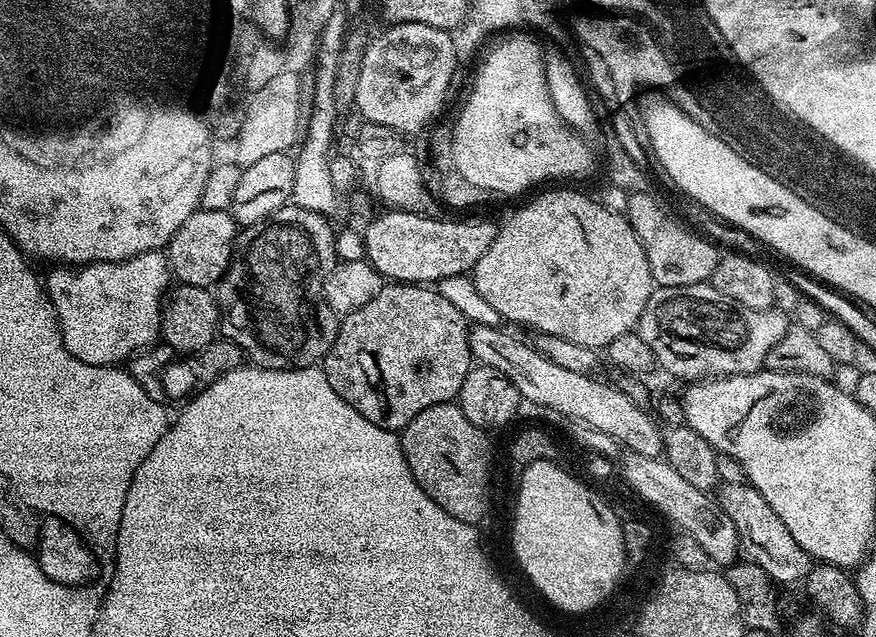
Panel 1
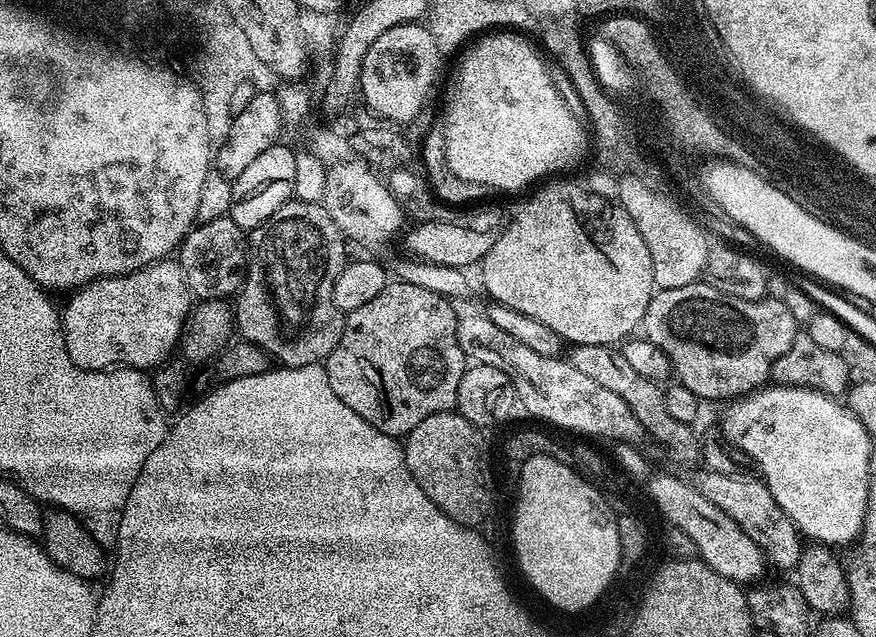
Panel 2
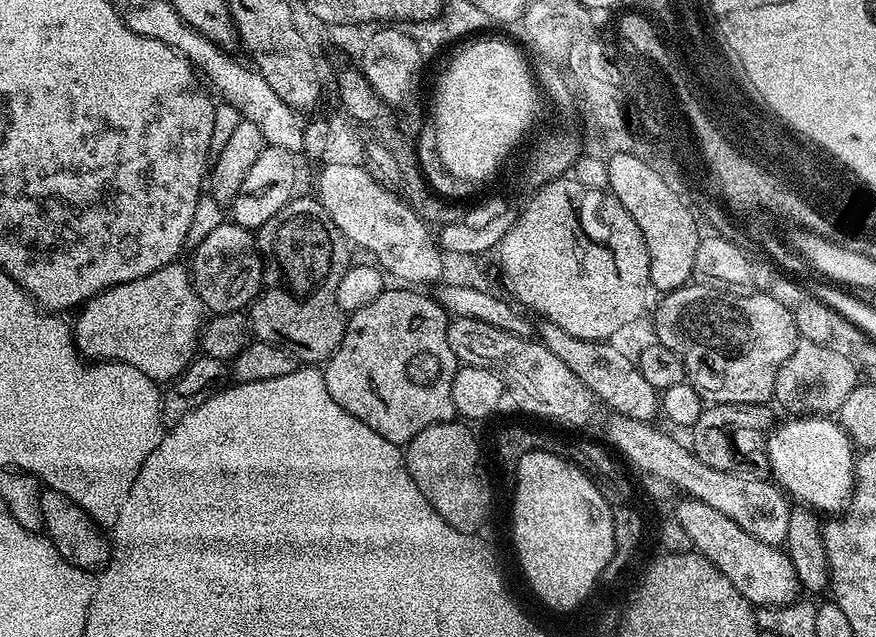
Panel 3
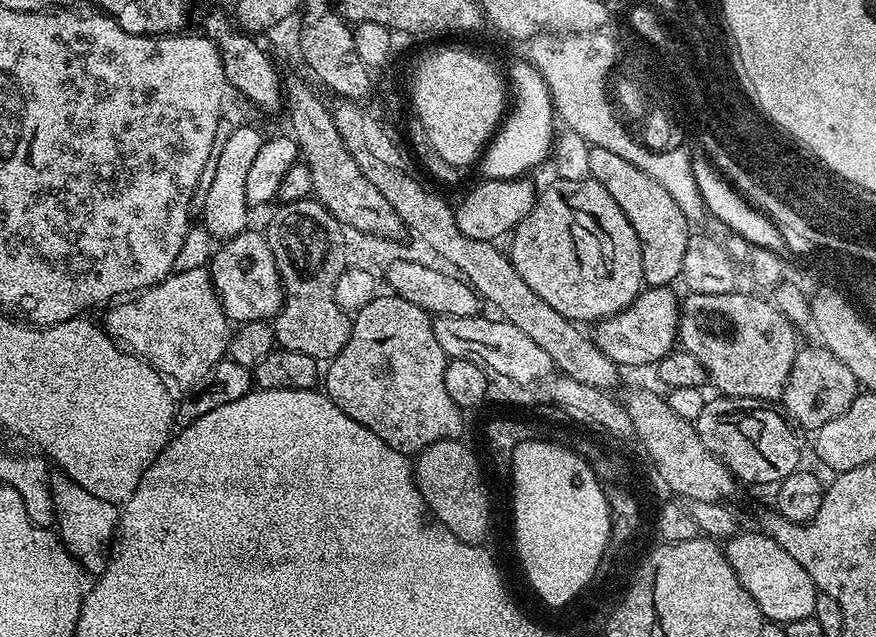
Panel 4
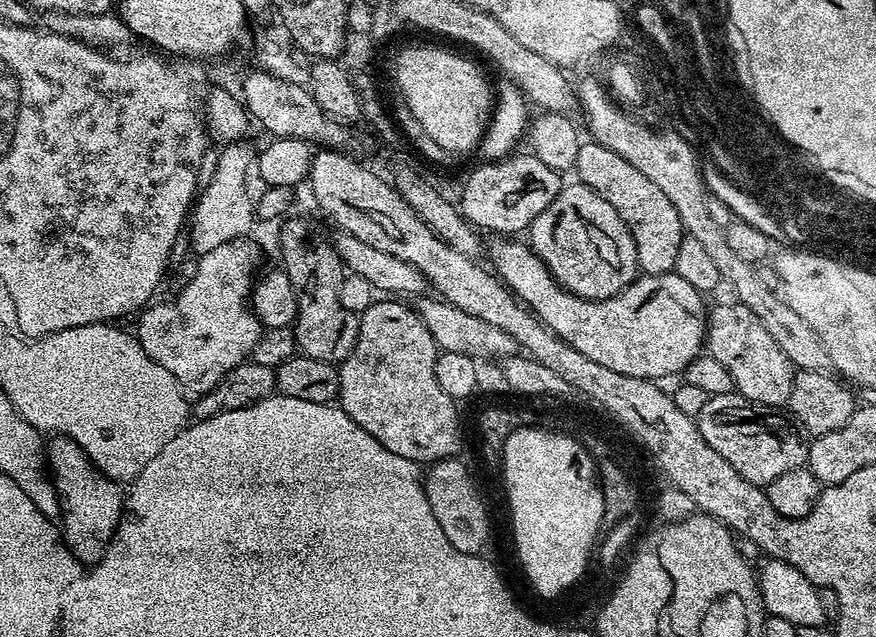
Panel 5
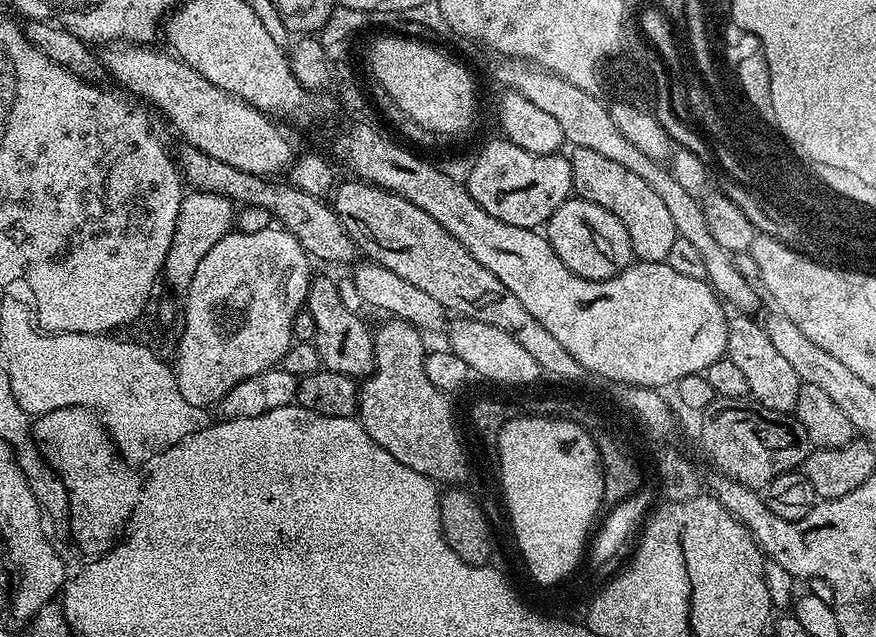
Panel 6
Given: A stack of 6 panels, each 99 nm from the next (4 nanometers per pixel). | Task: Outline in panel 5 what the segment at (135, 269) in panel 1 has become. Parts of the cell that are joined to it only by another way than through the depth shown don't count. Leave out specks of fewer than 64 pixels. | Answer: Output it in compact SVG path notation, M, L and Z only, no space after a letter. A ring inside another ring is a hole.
M241 238L239 240L231 240L226 242L226 246L218 246L214 250L203 253L199 257L200 265L196 268L196 273L188 280L188 285L180 292L180 297L177 298L173 304L168 304L163 308L162 305L153 303L151 306L145 307L143 311L139 313L136 328L134 327L134 335L140 344L147 344L148 353L152 356L156 356L156 359L160 360L161 364L168 365L172 368L176 375L180 376L180 380L187 385L187 388L191 388L191 397L199 398L204 396L208 392L212 392L222 382L222 378L226 378L226 374L230 374L230 370L234 370L240 364L245 363L251 357L252 351L256 349L260 344L260 338L262 335L262 325L260 319L252 311L252 305L250 303L250 297L252 295L252 286L257 279L258 271L256 272L256 248L252 244L247 244L247 239Z

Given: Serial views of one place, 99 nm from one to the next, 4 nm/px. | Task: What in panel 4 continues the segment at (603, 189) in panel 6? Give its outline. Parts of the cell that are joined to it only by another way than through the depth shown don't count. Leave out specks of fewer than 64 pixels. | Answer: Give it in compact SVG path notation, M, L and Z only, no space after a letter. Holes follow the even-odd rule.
M590 147L590 166L588 174L597 180L618 202L622 214L634 226L634 234L640 239L642 250L642 274L644 283L649 288L666 288L680 280L682 258L686 258L686 242L690 235L690 221L682 210L678 210L678 202L670 198L670 193L663 186L658 186L650 174L642 174L638 166L626 162L626 158L618 158L610 150Z

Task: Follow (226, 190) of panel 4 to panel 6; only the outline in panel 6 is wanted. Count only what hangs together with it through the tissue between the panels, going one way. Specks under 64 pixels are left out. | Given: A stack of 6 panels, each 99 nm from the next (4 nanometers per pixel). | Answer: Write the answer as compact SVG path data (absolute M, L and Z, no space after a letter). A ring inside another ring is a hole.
M192 190L182 198L178 222L174 226L174 238L166 254L162 273L163 283L168 283L174 291L180 292L179 294L187 293L194 278L194 270L198 270L198 262L202 262L202 258L206 258L206 254L214 250L214 242L218 242L226 233L233 231L232 208L234 209L233 201L209 192Z

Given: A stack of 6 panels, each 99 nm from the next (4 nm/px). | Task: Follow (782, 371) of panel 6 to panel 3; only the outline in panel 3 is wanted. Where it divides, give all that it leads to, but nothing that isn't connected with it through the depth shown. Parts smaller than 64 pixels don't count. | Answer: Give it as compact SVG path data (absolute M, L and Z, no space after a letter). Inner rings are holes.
M689 282L683 288L676 288L673 292L663 293L659 297L660 305L656 308L656 336L655 339L659 343L666 345L670 350L674 350L682 358L684 363L684 375L687 383L694 386L694 390L698 390L698 394L703 398L705 405L714 404L759 404L767 405L767 400L771 401L776 395L774 390L774 378L778 378L778 369L782 367L782 362L786 362L786 358L790 358L790 354L794 354L794 346L798 339L798 333L795 326L795 318L793 309L782 306L773 298L763 294L751 294L752 296L740 296L744 294L732 294L736 296L727 296L727 291L721 290L716 286L709 286L704 282Z

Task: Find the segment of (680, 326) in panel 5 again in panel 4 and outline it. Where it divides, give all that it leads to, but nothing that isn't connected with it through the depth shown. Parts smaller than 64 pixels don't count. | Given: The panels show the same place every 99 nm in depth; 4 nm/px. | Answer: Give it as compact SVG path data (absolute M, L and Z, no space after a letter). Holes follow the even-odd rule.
M645 287L629 308L621 310L617 316L609 316L595 325L594 339L597 346L617 366L640 368L643 364L655 366L666 353L673 351L678 340L680 327L680 305L671 287Z

